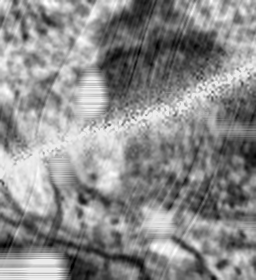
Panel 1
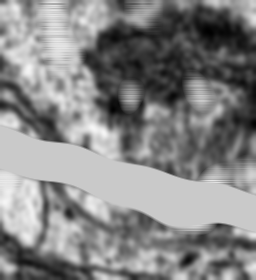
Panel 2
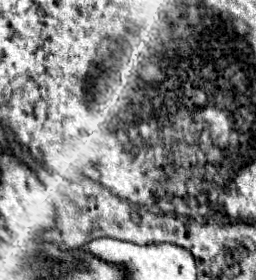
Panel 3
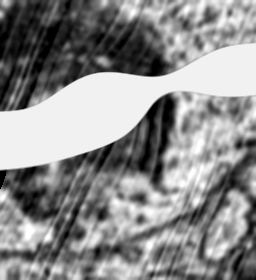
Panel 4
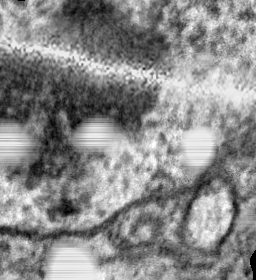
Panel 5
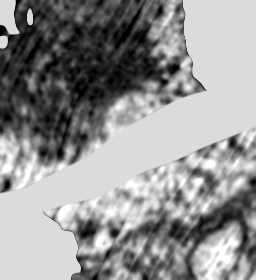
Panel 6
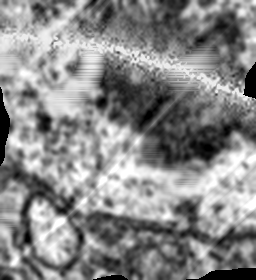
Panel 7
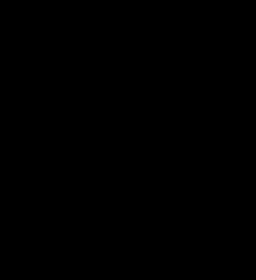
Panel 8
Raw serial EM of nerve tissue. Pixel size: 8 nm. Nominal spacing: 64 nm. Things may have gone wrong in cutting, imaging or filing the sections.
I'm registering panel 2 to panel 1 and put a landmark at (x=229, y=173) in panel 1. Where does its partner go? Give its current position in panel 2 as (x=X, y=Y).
(x=224, y=153)

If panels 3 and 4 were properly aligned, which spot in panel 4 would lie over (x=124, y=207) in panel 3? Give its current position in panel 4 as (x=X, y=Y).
(x=142, y=244)

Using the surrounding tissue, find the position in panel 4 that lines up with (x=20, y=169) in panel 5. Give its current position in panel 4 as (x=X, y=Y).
(x=35, y=203)

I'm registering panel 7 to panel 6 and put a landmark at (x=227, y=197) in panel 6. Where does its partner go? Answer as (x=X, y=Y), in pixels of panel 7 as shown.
(x=46, y=169)

